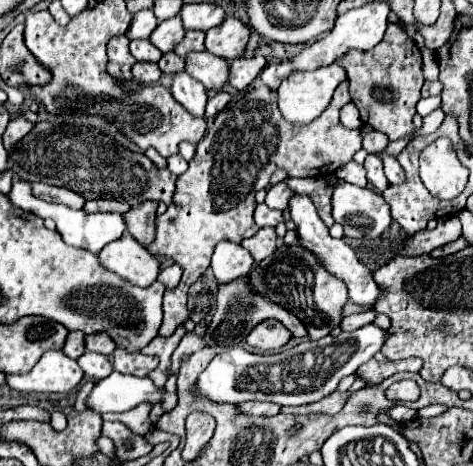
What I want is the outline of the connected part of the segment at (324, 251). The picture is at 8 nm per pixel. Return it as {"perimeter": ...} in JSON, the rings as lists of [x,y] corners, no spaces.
{"perimeter":[[[294,193],[292,201],[288,203],[288,211],[290,211],[292,221],[296,223],[296,233],[300,237],[300,245],[306,247],[306,249],[310,249],[330,273],[334,273],[336,277],[340,277],[340,279],[346,281],[346,285],[348,285],[348,297],[356,305],[374,307],[374,303],[378,301],[380,289],[378,289],[376,281],[372,279],[372,269],[368,269],[364,263],[358,261],[356,251],[350,247],[350,243],[346,243],[344,239],[330,237],[328,227],[320,221],[320,217],[316,213],[316,207],[312,205],[312,199],[308,199],[308,195],[304,195],[304,193]]]}

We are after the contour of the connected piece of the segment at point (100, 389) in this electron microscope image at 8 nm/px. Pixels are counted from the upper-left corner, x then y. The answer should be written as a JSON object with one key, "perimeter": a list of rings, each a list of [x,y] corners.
{"perimeter":[[[112,371],[106,379],[96,383],[94,391],[88,397],[88,407],[96,413],[124,413],[140,403],[162,403],[164,393],[166,389],[156,387],[150,377],[134,377]]]}

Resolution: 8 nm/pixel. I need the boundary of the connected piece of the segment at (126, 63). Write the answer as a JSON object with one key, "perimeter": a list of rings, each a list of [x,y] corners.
{"perimeter":[[[120,35],[120,37],[112,37],[107,44],[108,73],[126,81],[132,79],[130,69],[136,63],[136,59],[128,51],[128,43],[130,39],[126,35]]]}

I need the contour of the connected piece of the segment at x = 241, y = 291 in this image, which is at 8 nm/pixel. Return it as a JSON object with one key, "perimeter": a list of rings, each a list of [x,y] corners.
{"perimeter":[[[244,279],[228,283],[228,285],[220,285],[218,293],[216,293],[216,301],[218,301],[218,309],[216,309],[214,319],[208,325],[206,333],[202,333],[202,335],[198,335],[198,333],[186,333],[182,337],[178,349],[172,353],[172,365],[170,365],[170,373],[172,375],[178,371],[182,355],[192,355],[192,353],[196,353],[196,351],[200,351],[204,347],[216,347],[216,349],[222,351],[222,349],[228,349],[232,345],[238,345],[240,341],[244,341],[248,337],[250,329],[254,325],[258,325],[260,321],[264,321],[264,319],[276,319],[276,321],[280,321],[282,325],[286,325],[290,329],[290,333],[294,337],[300,337],[300,339],[308,337],[308,333],[304,329],[304,323],[300,323],[298,317],[294,317],[290,311],[282,309],[280,305],[276,305],[276,303],[264,299],[264,297],[258,297],[256,293],[252,293],[252,289],[246,285]]]}

